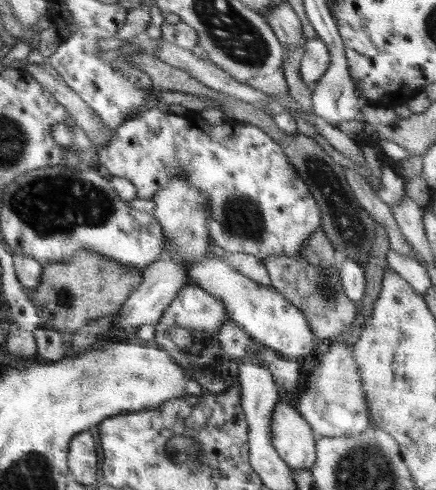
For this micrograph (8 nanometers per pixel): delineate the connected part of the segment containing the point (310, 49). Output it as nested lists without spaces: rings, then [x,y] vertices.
[[[319,38],[307,40],[303,45],[300,62],[301,80],[309,87],[318,81],[330,65],[330,54],[326,44]]]

